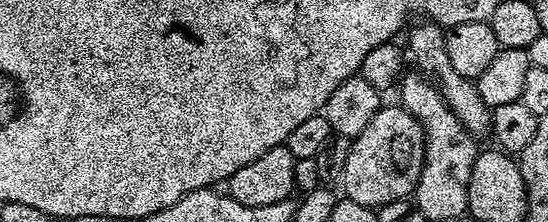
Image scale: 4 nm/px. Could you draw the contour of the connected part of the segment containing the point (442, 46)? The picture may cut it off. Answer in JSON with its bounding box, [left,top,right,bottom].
[408,20,491,136]

